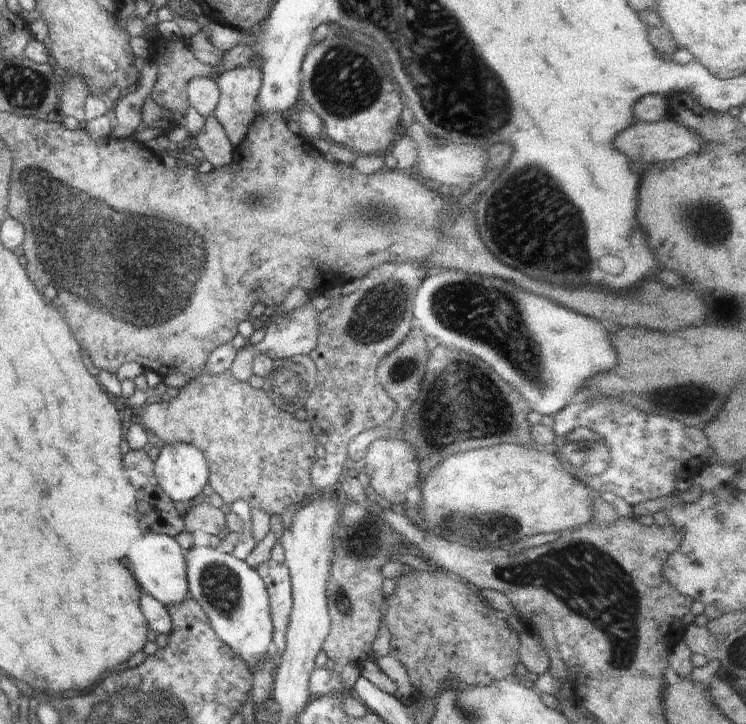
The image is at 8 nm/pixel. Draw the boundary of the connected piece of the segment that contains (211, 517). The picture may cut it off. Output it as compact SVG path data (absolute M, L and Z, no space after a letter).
M208 501L197 506L187 506L187 512L183 516L184 531L206 532L206 534L220 534L226 530L226 514Z

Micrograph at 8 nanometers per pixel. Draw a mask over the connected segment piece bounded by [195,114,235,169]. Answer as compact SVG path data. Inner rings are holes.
M213 114L206 117L203 129L195 137L196 144L202 150L205 160L208 160L214 169L226 166L232 160L235 147Z

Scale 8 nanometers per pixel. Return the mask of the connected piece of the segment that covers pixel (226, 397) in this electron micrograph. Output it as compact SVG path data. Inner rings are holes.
M230 369L226 370L226 372L222 372L222 374L202 373L200 376L194 377L190 380L190 382L188 382L184 387L179 388L179 390L180 392L178 392L178 396L174 396L174 398L170 398L168 401L157 399L152 400L146 405L143 413L136 417L136 420L144 425L144 428L160 445L186 442L186 444L192 444L192 446L201 450L202 454L204 454L204 458L206 458L210 472L209 484L212 487L213 492L216 492L218 496L222 497L223 504L228 506L233 502L236 502L236 500L246 500L251 509L258 508L258 510L262 510L262 512L266 512L266 514L269 514L270 516L274 514L280 516L288 506L294 504L299 507L314 496L322 494L315 492L316 488L314 488L314 482L312 482L312 478L310 478L310 468L314 466L314 463L318 459L316 455L316 446L318 442L316 434L314 434L309 421L299 421L298 418L296 418L295 413L290 414L285 410L278 409L273 400L268 396L268 394L266 394L266 392L264 392L264 389L253 388L247 381L241 381L234 378Z

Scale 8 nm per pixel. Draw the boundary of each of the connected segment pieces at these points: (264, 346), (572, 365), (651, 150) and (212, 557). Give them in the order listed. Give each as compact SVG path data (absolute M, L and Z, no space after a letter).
M312 300L292 310L291 312L284 312L278 314L272 324L265 330L265 335L260 342L257 342L251 351L253 354L266 354L272 360L278 358L290 358L291 356L298 356L300 354L310 354L318 340L318 314L321 309L316 310Z
M432 269L418 286L413 300L415 325L427 336L436 339L444 348L460 350L484 360L500 378L504 378L518 394L528 400L540 414L556 414L570 400L582 392L584 384L600 372L610 372L618 364L616 352L610 344L608 330L592 320L582 318L566 307L550 302L548 298L534 296L514 286L508 280L472 274L461 270Z
M664 118L658 122L633 122L630 127L626 128L620 136L616 136L616 146L620 152L628 154L634 162L644 162L650 165L664 162L674 161L694 154L696 150L700 150L700 140L680 122L672 122L671 118Z
M210 545L185 553L189 594L206 612L214 634L251 669L262 664L272 647L270 596L257 569Z

